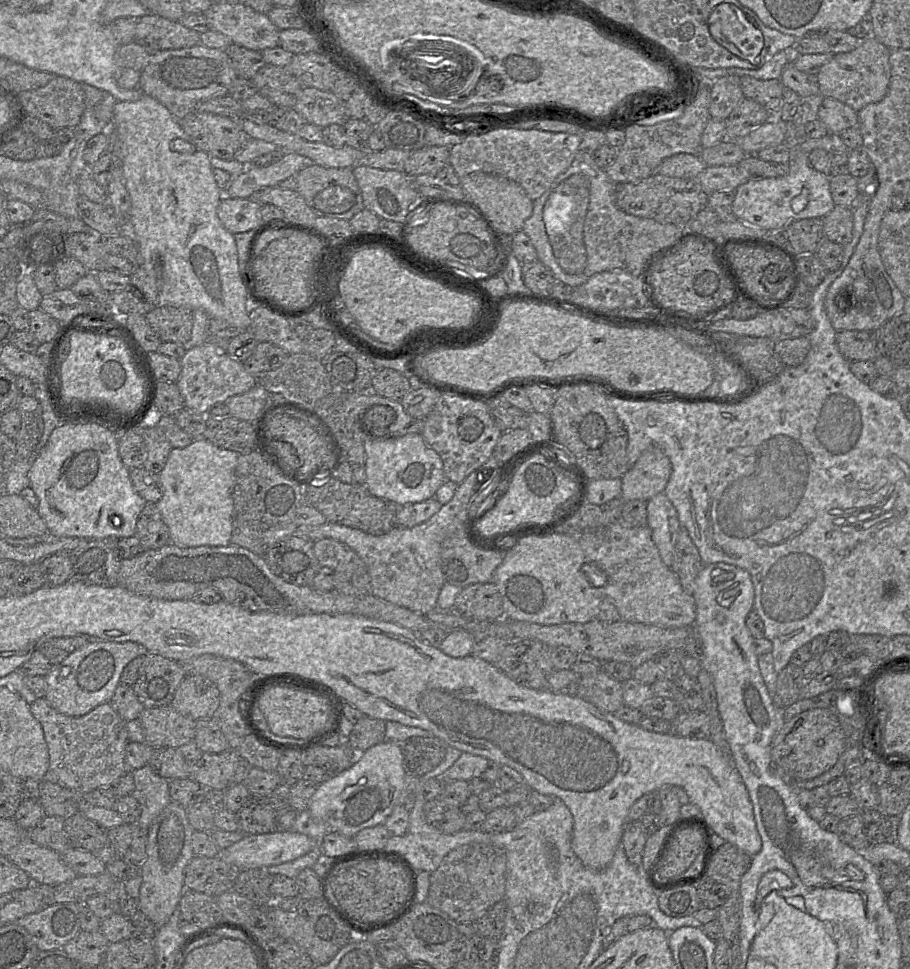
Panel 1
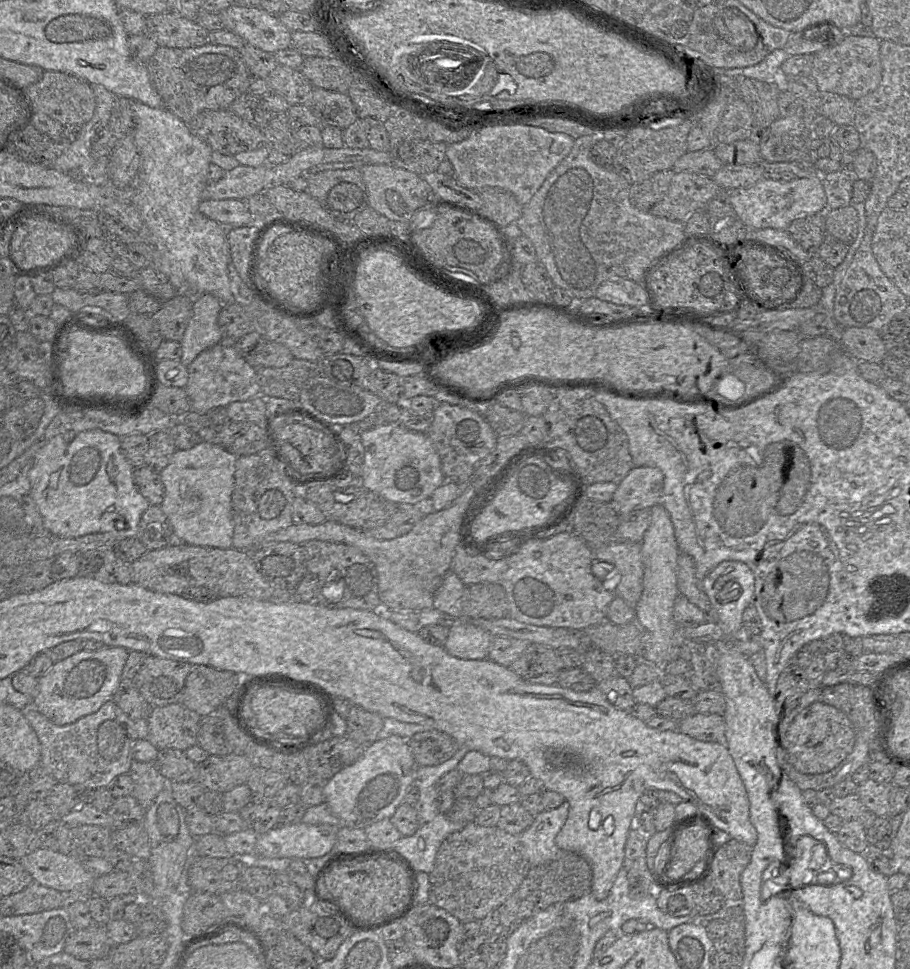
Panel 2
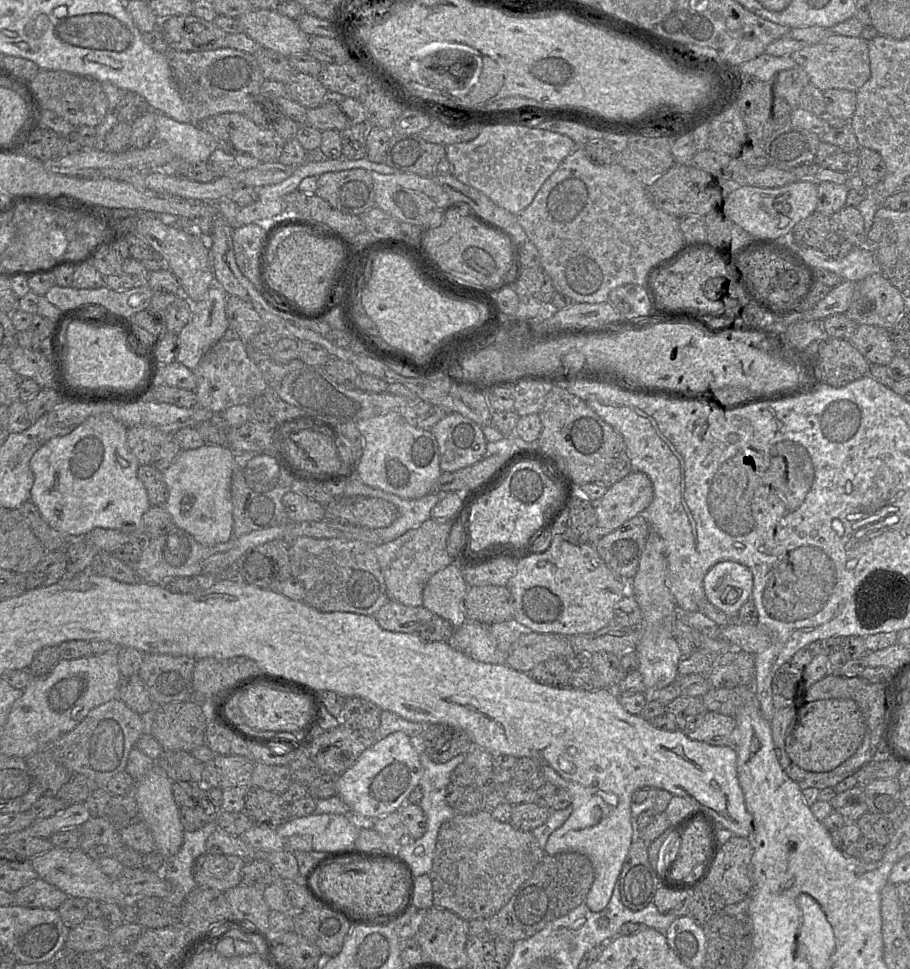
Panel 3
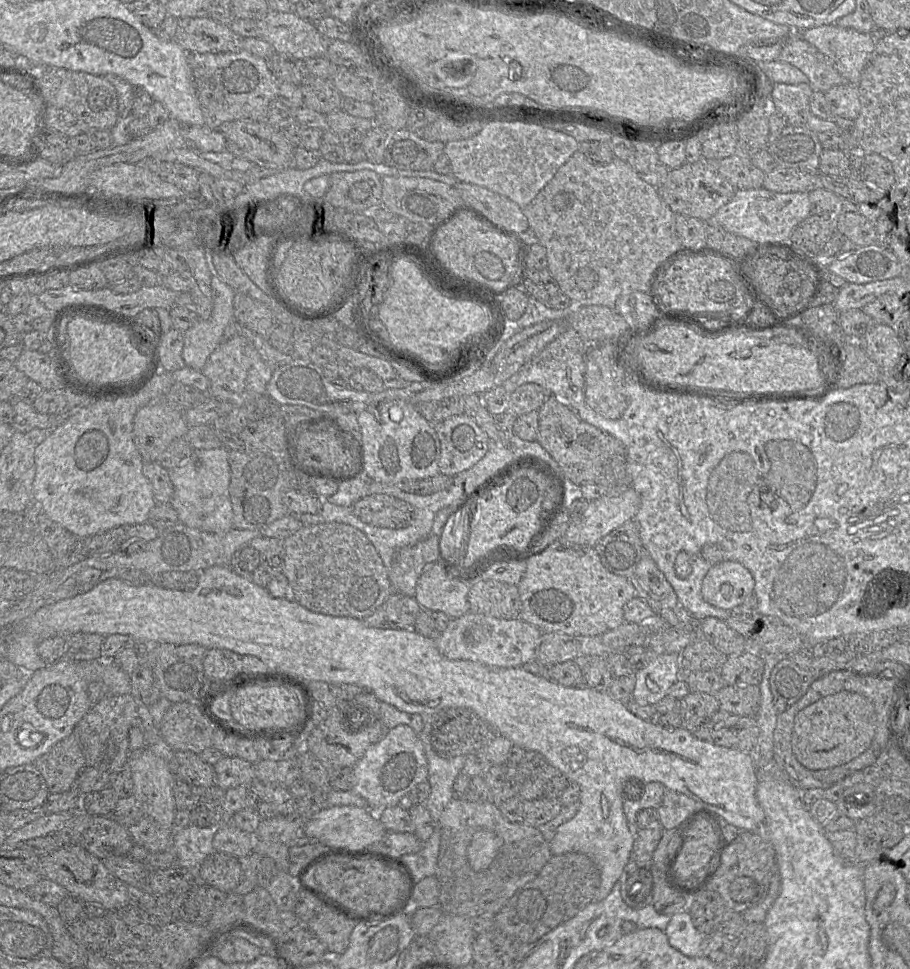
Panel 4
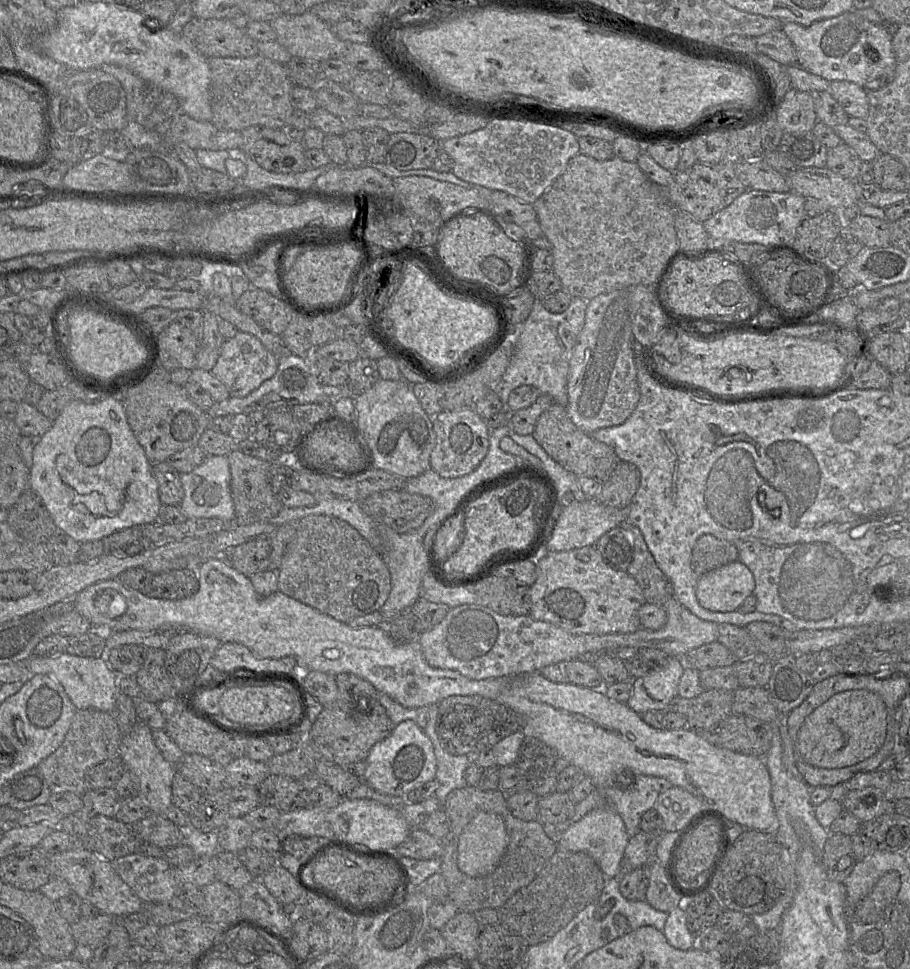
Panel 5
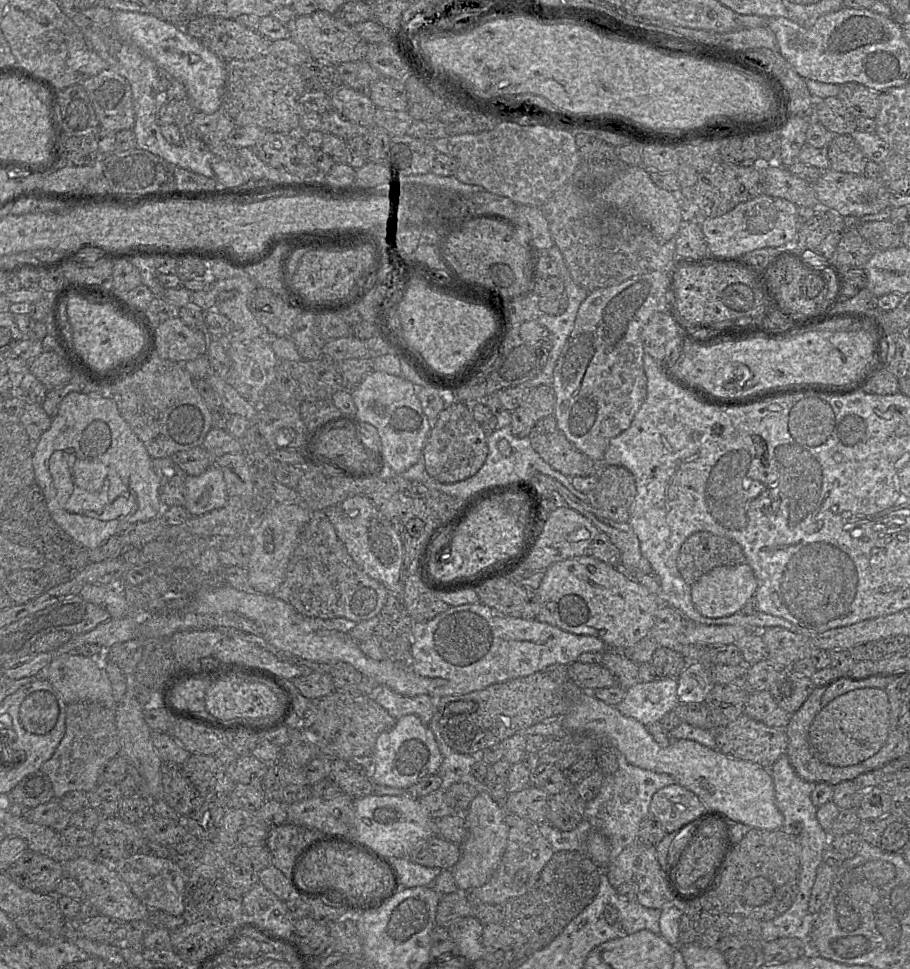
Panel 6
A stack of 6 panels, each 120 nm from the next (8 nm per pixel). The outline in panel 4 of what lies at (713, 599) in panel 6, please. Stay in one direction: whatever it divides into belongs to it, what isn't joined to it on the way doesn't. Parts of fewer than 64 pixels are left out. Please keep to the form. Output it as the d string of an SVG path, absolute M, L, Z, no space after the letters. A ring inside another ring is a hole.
M725 560L713 565L701 589L703 599L724 610L737 610L742 602L754 595L754 578L740 562Z

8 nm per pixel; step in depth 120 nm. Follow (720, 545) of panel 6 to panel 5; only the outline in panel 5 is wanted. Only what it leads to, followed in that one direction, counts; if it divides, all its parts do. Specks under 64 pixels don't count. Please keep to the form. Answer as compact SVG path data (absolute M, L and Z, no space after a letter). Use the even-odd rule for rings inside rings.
M705 534L696 541L691 555L691 568L698 575L738 560L736 546L713 535Z

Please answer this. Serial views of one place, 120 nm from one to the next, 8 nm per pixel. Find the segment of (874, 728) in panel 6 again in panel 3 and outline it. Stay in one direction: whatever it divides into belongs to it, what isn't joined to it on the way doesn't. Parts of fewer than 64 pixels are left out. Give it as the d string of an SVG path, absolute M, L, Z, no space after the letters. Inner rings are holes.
M820 699L798 707L796 718L786 734L785 749L792 762L800 768L810 772L828 772L856 753L865 733L865 722L854 700Z

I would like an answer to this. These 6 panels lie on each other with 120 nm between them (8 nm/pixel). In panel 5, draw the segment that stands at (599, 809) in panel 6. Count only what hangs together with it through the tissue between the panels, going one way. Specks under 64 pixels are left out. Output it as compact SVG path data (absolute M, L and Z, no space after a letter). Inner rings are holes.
M636 775L635 782L632 787L620 788L612 786L609 788L596 788L587 798L576 805L575 814L571 820L561 824L543 824L542 827L546 835L557 844L571 824L596 808L605 807L612 809L620 815L625 824L627 834L629 837L633 837L640 831L640 821L643 814L654 809L658 797L671 787L673 787L673 785L664 778Z

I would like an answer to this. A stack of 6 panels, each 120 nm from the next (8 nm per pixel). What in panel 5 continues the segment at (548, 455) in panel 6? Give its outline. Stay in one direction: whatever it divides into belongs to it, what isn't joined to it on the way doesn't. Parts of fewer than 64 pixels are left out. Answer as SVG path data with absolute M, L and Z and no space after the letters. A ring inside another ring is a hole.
M553 403L541 413L532 436L550 457L576 477L591 478L604 483L620 461L611 446L597 441L578 428L571 420L566 407L558 403Z

